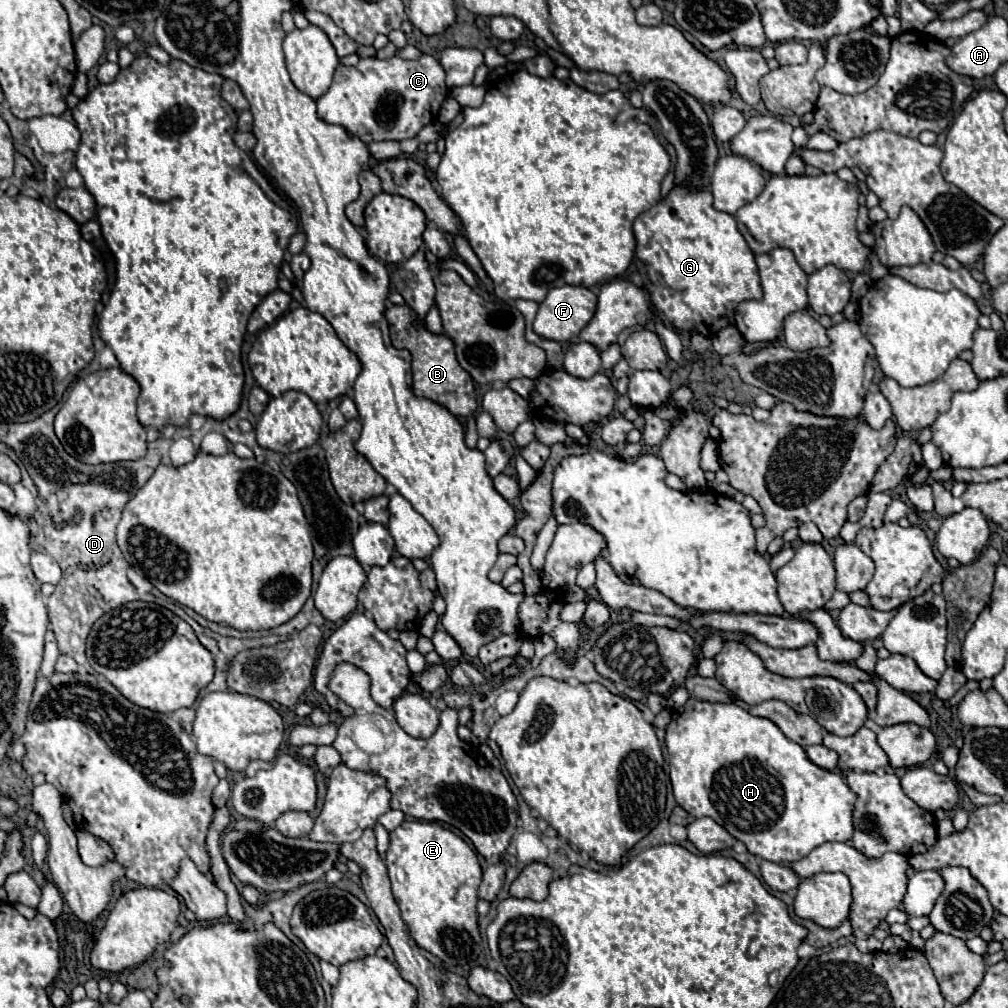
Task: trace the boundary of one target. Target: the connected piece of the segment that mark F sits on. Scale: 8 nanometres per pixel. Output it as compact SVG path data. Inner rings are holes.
M565 285L561 288L553 288L547 298L539 304L539 312L533 322L535 334L547 340L555 342L569 342L573 336L577 336L587 322L593 318L597 306L597 296L589 288L579 288L579 286Z

